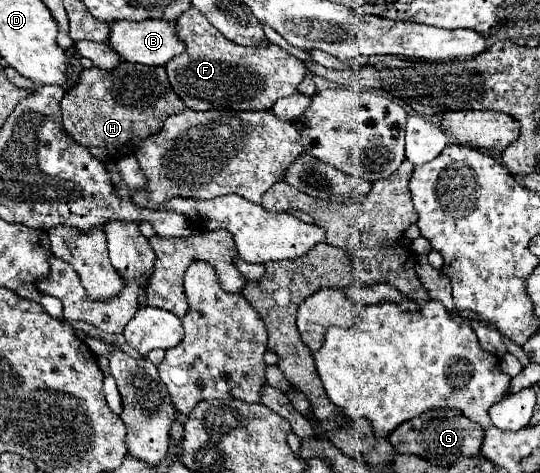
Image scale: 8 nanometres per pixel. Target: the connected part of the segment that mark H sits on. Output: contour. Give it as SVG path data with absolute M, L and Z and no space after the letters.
M121 62L113 70L81 70L79 82L63 96L63 128L83 144L95 158L115 162L137 152L137 146L151 134L157 134L167 116L183 112L185 102L173 92L163 66L143 66Z

